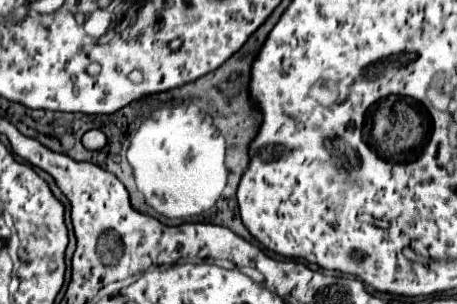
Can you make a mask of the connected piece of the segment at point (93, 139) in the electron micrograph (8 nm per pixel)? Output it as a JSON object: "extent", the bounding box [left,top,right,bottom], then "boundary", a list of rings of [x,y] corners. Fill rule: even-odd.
{"extent":[82,129,106,149],"boundary":[[[92,129],[88,133],[84,133],[82,137],[82,143],[86,149],[102,149],[106,145],[106,135],[98,129]]]}

